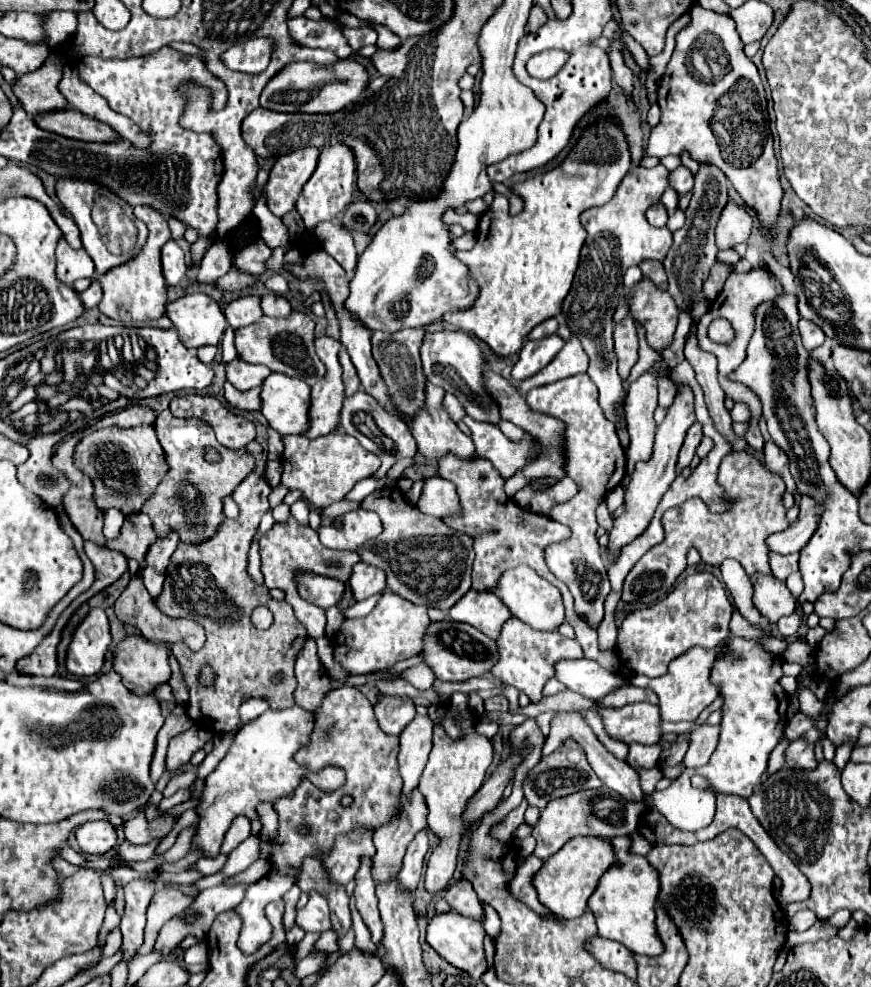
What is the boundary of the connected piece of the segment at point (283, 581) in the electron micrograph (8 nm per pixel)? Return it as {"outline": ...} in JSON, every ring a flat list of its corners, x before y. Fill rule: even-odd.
{"outline":[[292,515,282,523,274,523,274,527,260,539,260,555,262,555,264,585,280,587,282,591,286,591,286,601,292,605,296,617,308,629,308,637,312,637,312,639,324,637,324,627,326,627,324,609,320,609,300,597,298,587,296,587,296,573,314,573,314,575,322,575,322,577,330,577,330,579,348,583,348,579,352,575,352,567,360,561,360,557,354,551,336,551,336,549,328,549,328,547,320,545,316,531,312,531,308,525,298,523],[330,559,338,559,342,565,340,567,324,565]]}

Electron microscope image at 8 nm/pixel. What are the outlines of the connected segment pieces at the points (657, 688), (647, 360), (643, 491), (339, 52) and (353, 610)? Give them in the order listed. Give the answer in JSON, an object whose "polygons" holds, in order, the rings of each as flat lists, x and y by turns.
{"polygons":[[[716,645,714,649,704,649,704,647,692,647,688,649,686,653,682,653,680,657,676,657,670,667,668,667,668,673,658,677,658,679,644,678,639,680,639,676,635,675,631,678,630,684,639,687,639,683,645,685,647,688,652,689,654,693,658,693,660,697,660,713,662,713,662,719,664,721,672,721,672,723,678,723,678,721,694,721,698,719,698,715,718,697,720,693,720,687,716,687,712,681,710,681,710,673,712,673,712,665,716,663,716,659,720,657,720,653,724,653,722,645]],[[634,320,637,328,637,335,639,339,639,360,636,365,632,368,630,375,626,380,623,381,624,388,628,392,628,387,630,383,636,381,645,371,651,367,655,367,660,376,666,376,667,371,665,371,666,366,661,362,661,357,650,348,646,341,645,331,642,325,638,321]],[[678,385,678,395,676,395,676,401,672,403,672,409,668,409,668,415,664,419,662,425,658,425,656,429,656,443,654,443,654,451,652,451,652,457,644,463,640,461,634,469,634,473,630,475,630,483,628,487,624,489,624,505,626,505,626,511,614,519,614,527,610,529,610,541,608,541,608,555,610,559,616,559,620,555,620,549,628,543,632,543,636,537,640,537,646,527,650,525,652,517,654,517,654,511,662,499,662,495,668,491,668,485,674,481,676,473,676,459,678,459,678,451,684,443,684,437,686,437,686,431,688,427,696,421,696,415,694,415,694,397,692,397,692,391,684,385]],[[294,17,288,21,290,35,308,47,320,47,326,51,332,51,336,57,350,57,352,47,348,45,348,39,342,33,344,23,340,19,322,19,312,21,302,17]],[[384,589,384,591,380,591,380,593,372,595,372,597,368,597,368,599,364,599,364,601,360,601,360,603,356,603,356,605,352,605,344,615,346,615,346,617,364,617,364,615,368,615,368,613,378,605,380,597,382,597,386,591,388,591,388,589]]]}

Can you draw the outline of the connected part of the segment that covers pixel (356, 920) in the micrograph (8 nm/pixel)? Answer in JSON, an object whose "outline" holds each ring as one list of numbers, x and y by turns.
{"outline":[[354,896,350,898,349,907,350,913,352,913,352,927,354,927,354,931,356,931,356,947,358,947,358,949,372,949,374,953,378,953,378,951,376,951,376,945,370,945,370,943,372,943,372,941,370,941,370,931,368,931,368,927,364,925,360,913,356,911]]}

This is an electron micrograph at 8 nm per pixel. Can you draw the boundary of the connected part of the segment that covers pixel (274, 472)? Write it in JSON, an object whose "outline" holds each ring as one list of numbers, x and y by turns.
{"outline":[[280,459,268,461,264,477,266,477,266,481,270,483,270,487,276,487,276,485,280,483,280,475,282,475,282,463,280,463]]}

